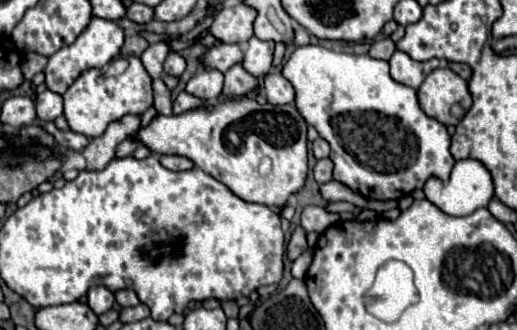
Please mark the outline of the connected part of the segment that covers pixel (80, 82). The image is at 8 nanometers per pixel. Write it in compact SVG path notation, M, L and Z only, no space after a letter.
M129 57L129 69L117 77L99 79L105 69L85 71L63 95L65 119L71 131L89 139L103 135L109 123L123 119L125 115L143 115L153 105L153 79L145 71L139 57Z

